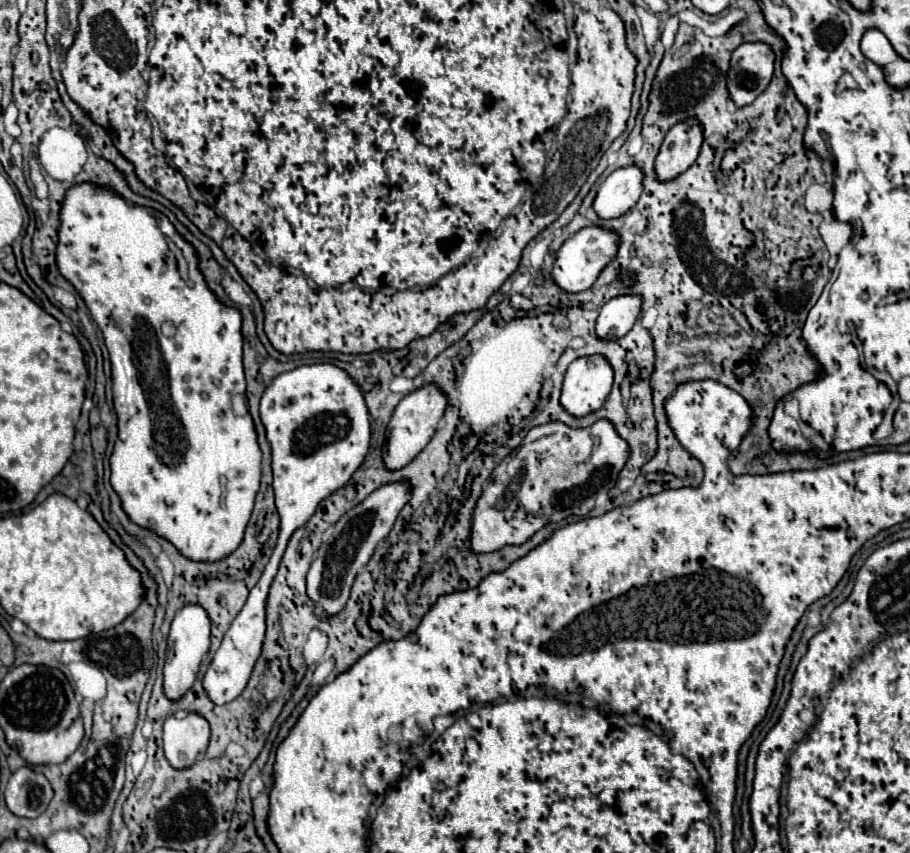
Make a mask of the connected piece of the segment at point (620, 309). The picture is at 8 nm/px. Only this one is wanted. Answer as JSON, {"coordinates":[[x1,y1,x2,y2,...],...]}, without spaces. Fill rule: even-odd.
{"coordinates":[[623,295,611,299,601,307,595,325,595,335,605,341,617,341,633,327,639,315,639,307,641,299,637,295]]}

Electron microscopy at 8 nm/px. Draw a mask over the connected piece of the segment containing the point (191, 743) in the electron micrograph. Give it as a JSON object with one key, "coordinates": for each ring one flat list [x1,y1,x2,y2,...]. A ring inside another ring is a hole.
{"coordinates":[[195,713,183,719,167,717,163,723,163,749,173,769,189,769,209,745,209,723]]}

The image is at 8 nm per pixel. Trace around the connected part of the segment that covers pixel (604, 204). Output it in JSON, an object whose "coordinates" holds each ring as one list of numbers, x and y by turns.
{"coordinates":[[633,167,615,169,599,187,595,199,593,199,593,211,599,219,615,219,627,213,631,205,639,199,643,191,643,171]]}

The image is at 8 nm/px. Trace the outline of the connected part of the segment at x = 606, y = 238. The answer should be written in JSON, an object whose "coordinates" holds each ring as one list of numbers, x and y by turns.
{"coordinates":[[585,227,585,229,577,231,557,251,557,259,555,259,553,271,551,271,555,285,559,285,559,289,563,289,567,293,579,293,579,291,589,289,595,283,601,269,609,263,609,259,615,257,617,243,619,243,619,237,603,227]]}

